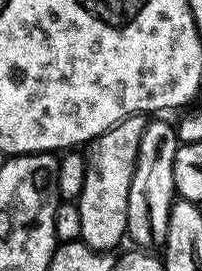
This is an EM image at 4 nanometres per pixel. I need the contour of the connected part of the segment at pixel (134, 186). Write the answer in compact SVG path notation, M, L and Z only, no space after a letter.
M148 121L141 132L141 142L135 161L133 180L129 184L129 208L127 209L127 232L139 248L159 248L167 238L169 212L176 197L173 180L173 160L181 143L175 135L175 126L167 122Z

